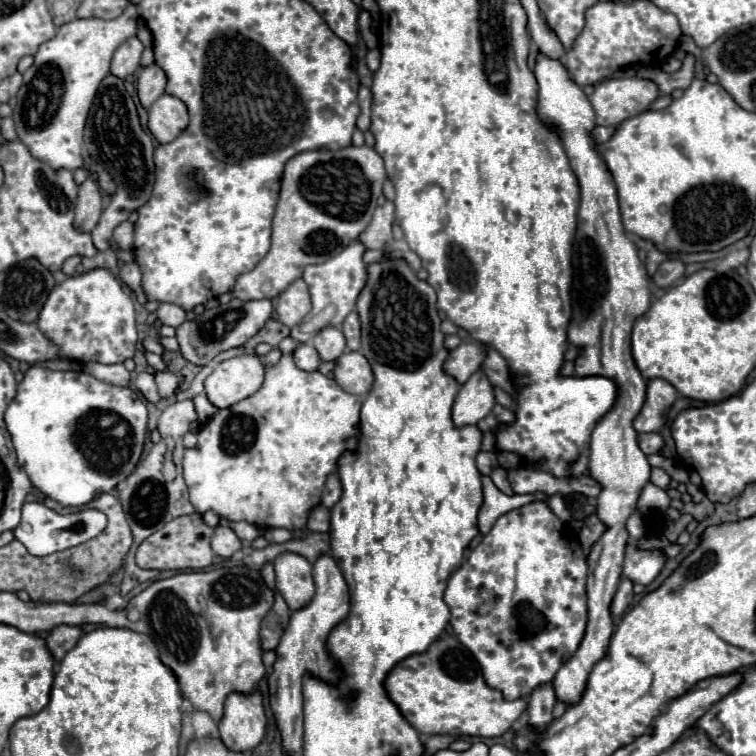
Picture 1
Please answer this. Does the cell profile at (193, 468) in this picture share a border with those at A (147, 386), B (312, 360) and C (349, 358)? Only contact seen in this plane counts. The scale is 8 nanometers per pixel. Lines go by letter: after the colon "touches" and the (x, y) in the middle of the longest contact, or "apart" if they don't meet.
A: apart
B: touches (301, 368)
C: touches (343, 388)

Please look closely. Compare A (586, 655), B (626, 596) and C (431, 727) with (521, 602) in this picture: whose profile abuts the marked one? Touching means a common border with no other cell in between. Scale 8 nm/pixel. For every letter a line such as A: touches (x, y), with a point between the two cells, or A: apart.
A: touches (586, 621)
B: apart
C: touches (481, 670)

